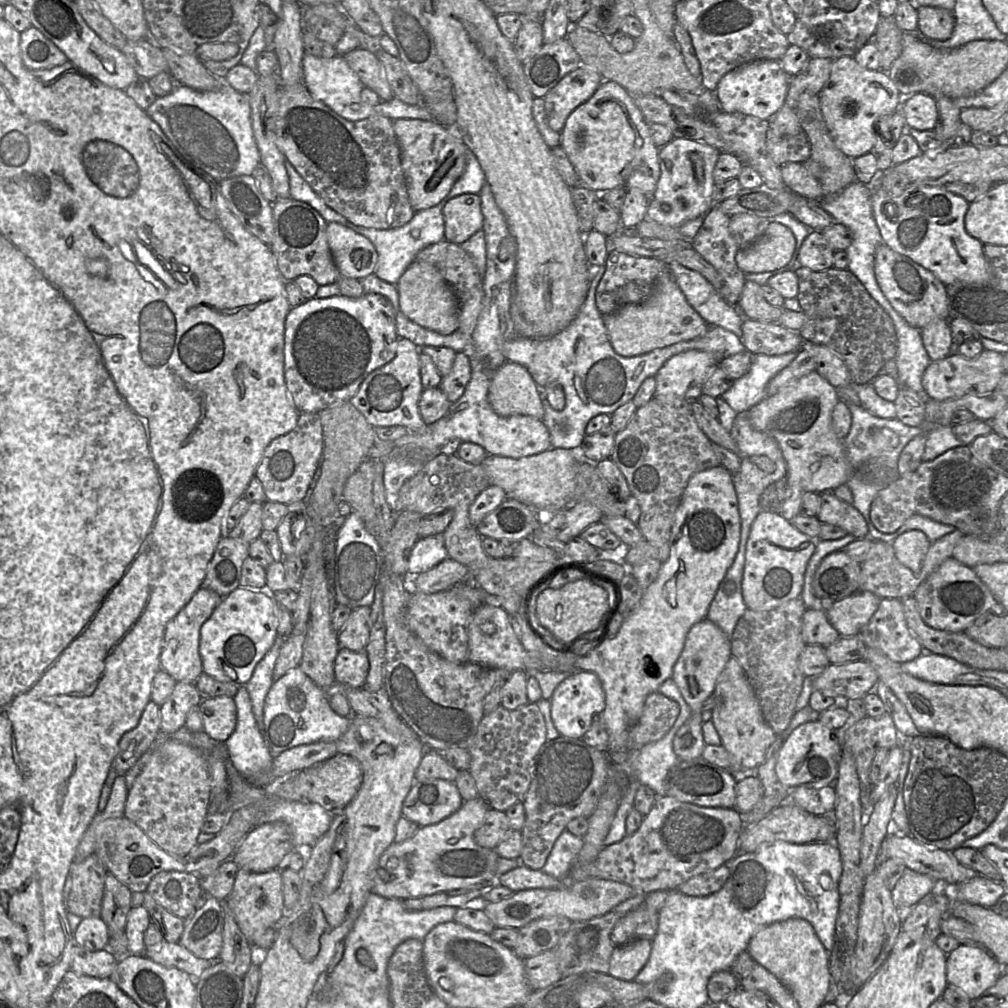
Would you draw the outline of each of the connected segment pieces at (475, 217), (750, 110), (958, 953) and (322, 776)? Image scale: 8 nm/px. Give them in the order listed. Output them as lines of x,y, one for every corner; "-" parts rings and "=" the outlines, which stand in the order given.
461,194
447,201
443,208
445,240
461,245
482,230
484,217
479,194
=
757,60
741,65
726,73
714,92
721,110
727,113
742,113
761,120
768,120
783,106
790,82
776,60
=
960,944
947,954
946,977
971,1000
979,998
1007,970
984,948
=
337,754
299,772
304,772
308,776
308,799
304,801
319,804
334,815
342,812
353,800
363,780
363,770
359,761
346,754

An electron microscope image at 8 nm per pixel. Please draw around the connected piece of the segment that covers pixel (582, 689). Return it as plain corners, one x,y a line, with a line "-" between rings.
575,671
565,678
550,698
551,718
559,733
569,738
582,738
593,720
605,709
605,692
599,677
592,671

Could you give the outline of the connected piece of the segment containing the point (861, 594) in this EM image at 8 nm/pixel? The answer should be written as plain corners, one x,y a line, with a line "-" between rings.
859,590
834,601
826,614
841,637
856,636
876,612
880,600
881,598
872,592

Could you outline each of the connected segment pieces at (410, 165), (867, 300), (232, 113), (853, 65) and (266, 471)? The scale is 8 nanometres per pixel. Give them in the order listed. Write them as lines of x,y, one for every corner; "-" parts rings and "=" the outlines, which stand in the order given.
397,119
393,122
393,130
401,151
402,169
412,209
418,212
438,205
449,194
465,170
466,145
454,128
447,128
435,120
=
798,266
795,271
798,277
798,295
797,300
801,306
802,311
807,317
807,321
805,325
799,331
799,334
803,341
811,342
814,344
819,344
828,347
831,349
836,355
838,355
846,364
850,375
851,382
853,384
865,384
871,383
874,378
878,375
879,371
884,367
884,365
889,361
895,358
897,353
897,335
894,323
891,317
887,314
887,312
876,302
876,300
869,294
867,289
863,286
863,284
858,280
858,278
847,268
846,269
837,269
831,267
827,270
821,272
814,272
808,268
804,268
=
225,82
211,91
176,85
174,90
156,100
146,110
160,126
184,160
215,182
248,175
252,176
260,163
254,138
249,94
242,94
=
850,56
833,60
829,79
818,95
825,124
835,145
852,160
873,152
877,122
884,116
891,116
904,99
886,72
865,69
=
300,413
293,430
275,438
266,447
255,477
262,484
267,501
286,505
306,501
320,475
323,456
323,426
319,413

